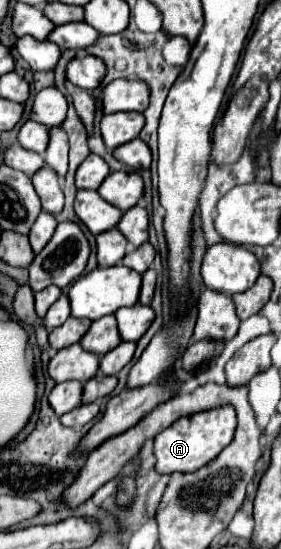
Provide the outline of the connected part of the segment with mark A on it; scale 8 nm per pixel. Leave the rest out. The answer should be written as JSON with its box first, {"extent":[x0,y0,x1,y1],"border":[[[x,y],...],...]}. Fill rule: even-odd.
{"extent":[154,407,236,475],"border":[[[220,407],[204,413],[196,413],[192,417],[182,417],[174,421],[170,427],[166,427],[162,433],[154,439],[154,457],[156,457],[156,473],[170,475],[170,473],[188,473],[196,471],[218,453],[230,445],[236,429],[236,413],[232,407]]]}

